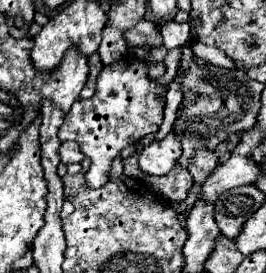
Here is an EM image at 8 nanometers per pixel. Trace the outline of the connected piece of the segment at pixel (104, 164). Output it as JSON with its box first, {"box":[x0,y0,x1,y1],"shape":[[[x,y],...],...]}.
{"box":[59,46,183,188],"shape":[[[183,46],[169,50],[165,56],[165,74],[159,80],[151,80],[147,74],[147,64],[135,54],[125,54],[121,60],[105,66],[97,78],[97,90],[89,100],[75,100],[73,108],[65,114],[59,128],[59,140],[73,140],[79,144],[81,154],[91,160],[91,170],[87,172],[89,186],[101,188],[107,180],[111,160],[127,144],[135,144],[141,138],[155,134],[163,122],[165,92],[177,74],[177,62],[181,60]]]}

